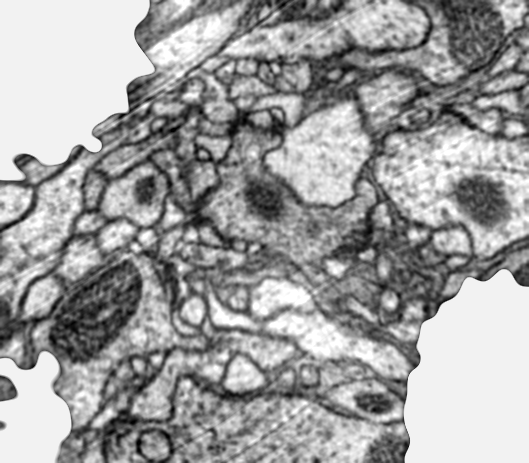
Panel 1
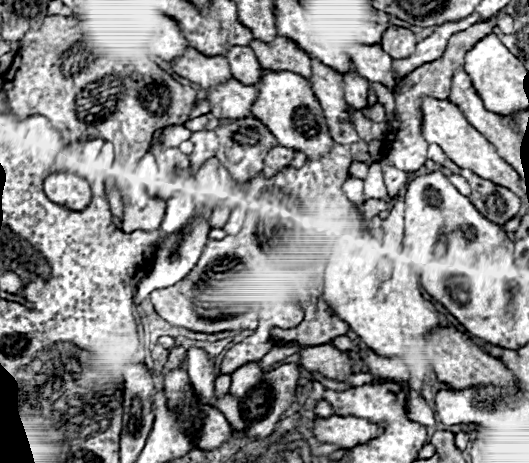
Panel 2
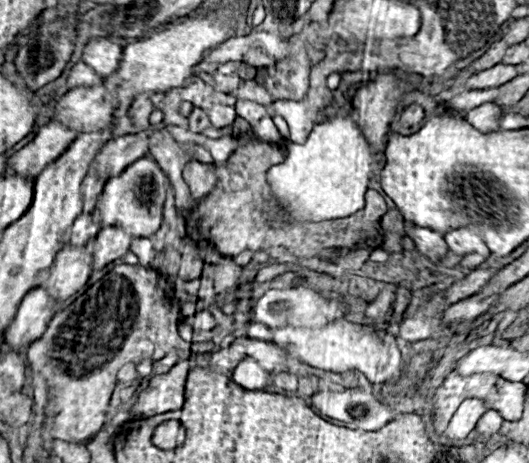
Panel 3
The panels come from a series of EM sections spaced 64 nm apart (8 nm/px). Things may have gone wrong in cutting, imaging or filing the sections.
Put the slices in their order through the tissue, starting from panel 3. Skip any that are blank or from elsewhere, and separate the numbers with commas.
3, 1, 2

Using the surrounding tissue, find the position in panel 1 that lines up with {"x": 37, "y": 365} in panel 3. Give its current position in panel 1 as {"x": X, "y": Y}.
{"x": 42, "y": 342}

